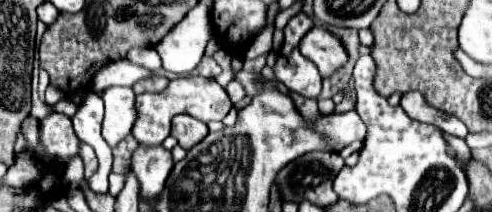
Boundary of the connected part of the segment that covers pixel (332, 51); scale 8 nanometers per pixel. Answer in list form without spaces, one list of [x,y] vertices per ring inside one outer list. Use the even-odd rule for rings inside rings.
[[[312,28],[300,40],[300,52],[318,66],[322,78],[336,72],[348,60],[342,42],[332,36],[326,28]]]

